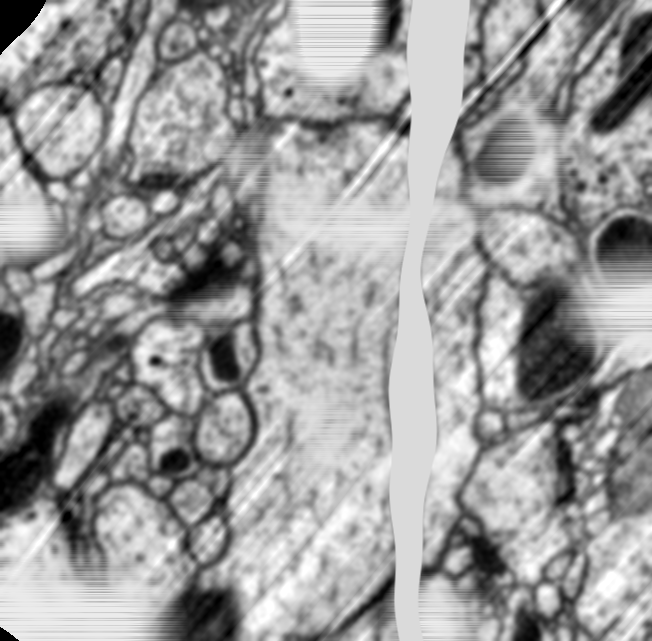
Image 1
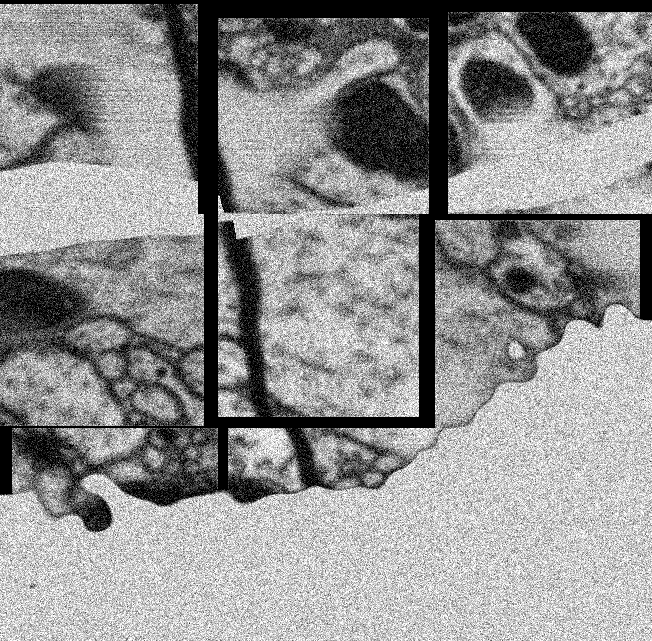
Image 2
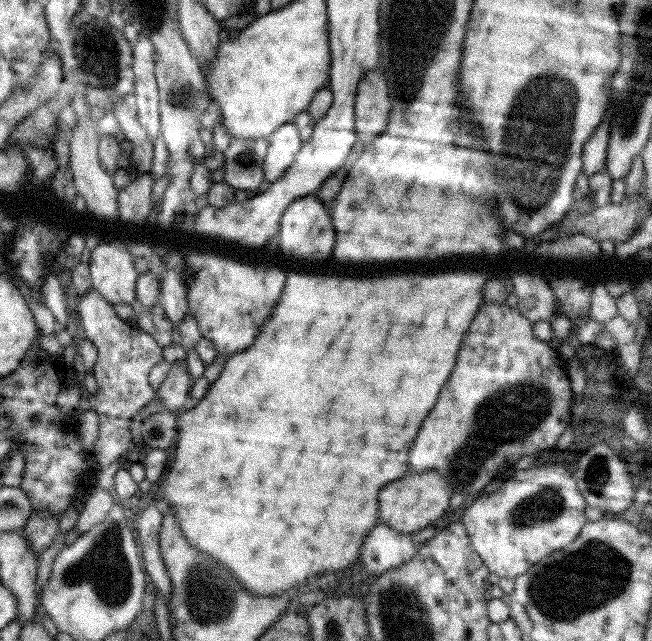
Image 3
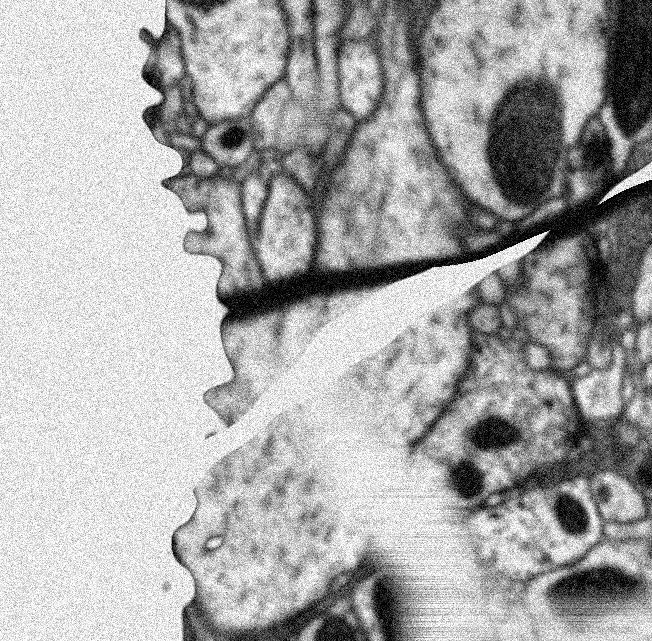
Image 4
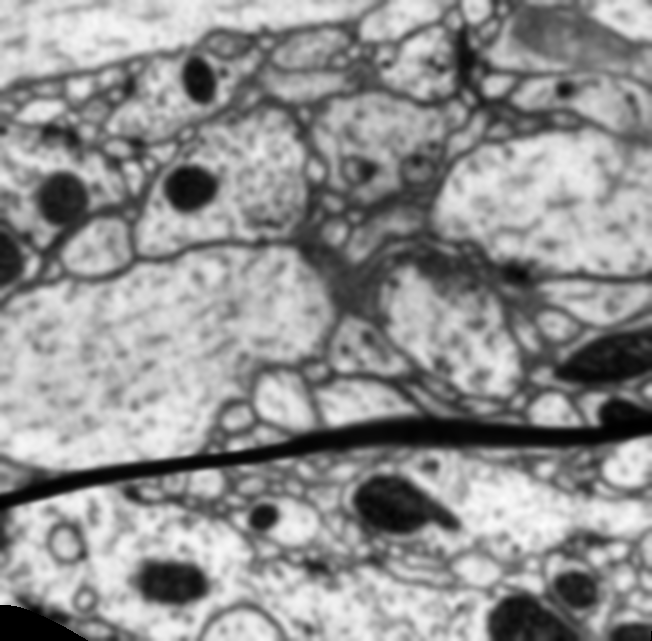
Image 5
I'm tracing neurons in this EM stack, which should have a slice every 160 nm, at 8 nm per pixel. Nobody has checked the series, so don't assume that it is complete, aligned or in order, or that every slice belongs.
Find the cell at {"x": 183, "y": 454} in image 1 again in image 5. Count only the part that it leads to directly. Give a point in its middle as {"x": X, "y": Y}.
{"x": 549, "y": 410}

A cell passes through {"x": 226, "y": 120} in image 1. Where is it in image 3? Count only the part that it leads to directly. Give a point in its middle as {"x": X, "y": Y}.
{"x": 122, "y": 373}

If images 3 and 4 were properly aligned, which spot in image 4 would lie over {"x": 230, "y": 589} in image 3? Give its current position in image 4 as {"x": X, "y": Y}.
{"x": 239, "y": 603}

